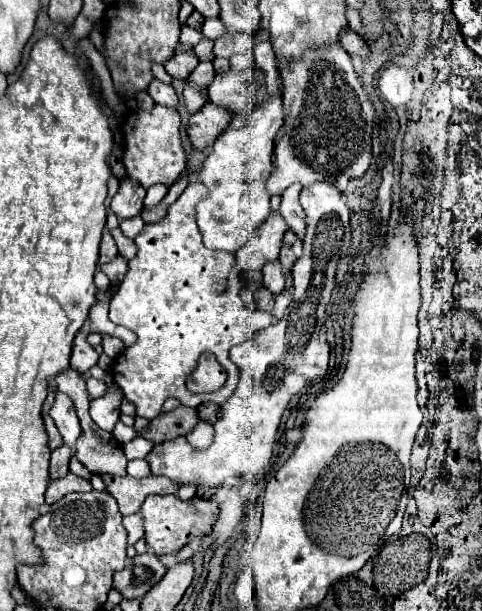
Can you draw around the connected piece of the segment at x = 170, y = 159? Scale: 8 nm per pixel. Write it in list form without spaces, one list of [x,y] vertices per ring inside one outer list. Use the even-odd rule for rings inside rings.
[[[154,105],[150,111],[136,111],[124,119],[124,167],[128,177],[136,179],[144,189],[154,183],[172,185],[186,169],[186,155],[180,141],[180,115],[178,111]]]

